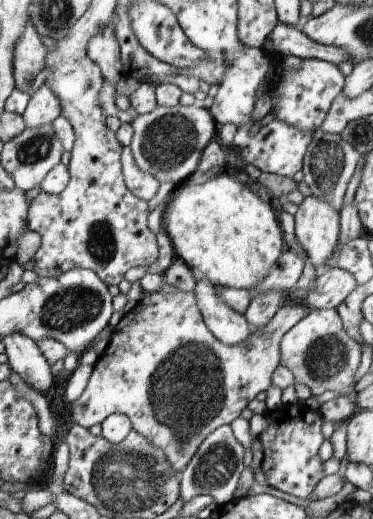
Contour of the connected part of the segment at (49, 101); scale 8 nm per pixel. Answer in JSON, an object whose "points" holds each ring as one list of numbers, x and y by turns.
{"points":[[43,84,30,96,22,116,27,127,37,128,52,123,61,114,63,110,60,99,47,84]]}

